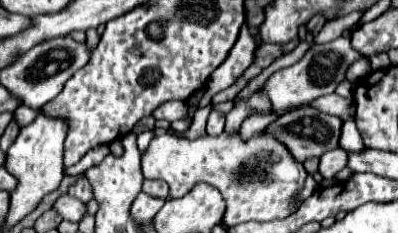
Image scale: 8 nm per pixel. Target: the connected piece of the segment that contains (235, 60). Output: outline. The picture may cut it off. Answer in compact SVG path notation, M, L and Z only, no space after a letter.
M244 23L238 35L238 41L230 49L226 61L214 70L207 81L207 91L201 98L198 107L211 103L212 97L232 85L254 61L254 53L258 49L258 41L252 37L248 25Z

